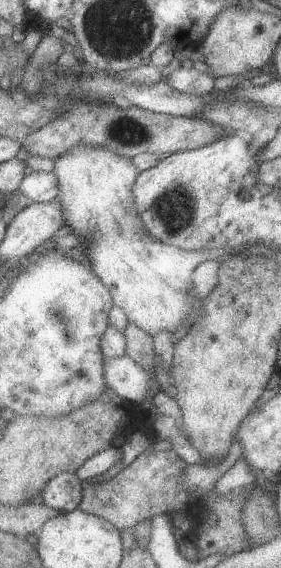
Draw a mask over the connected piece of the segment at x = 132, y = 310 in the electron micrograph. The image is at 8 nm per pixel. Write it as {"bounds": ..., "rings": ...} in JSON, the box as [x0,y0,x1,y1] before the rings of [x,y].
{"bounds":[54,144,216,336],"rings":[[[79,144],[67,154],[57,158],[54,171],[59,178],[61,188],[59,200],[63,204],[68,228],[73,234],[83,238],[83,248],[85,248],[83,252],[89,258],[92,269],[112,291],[114,303],[127,312],[130,322],[137,324],[139,328],[143,328],[153,336],[159,334],[161,330],[182,336],[191,332],[193,326],[197,326],[205,316],[206,298],[197,300],[193,292],[195,270],[202,262],[213,260],[216,255],[210,252],[197,252],[197,250],[189,252],[176,246],[169,246],[155,240],[149,234],[145,222],[135,210],[133,186],[141,172],[133,162],[133,158],[119,156],[107,148],[93,148],[93,146]]]}

